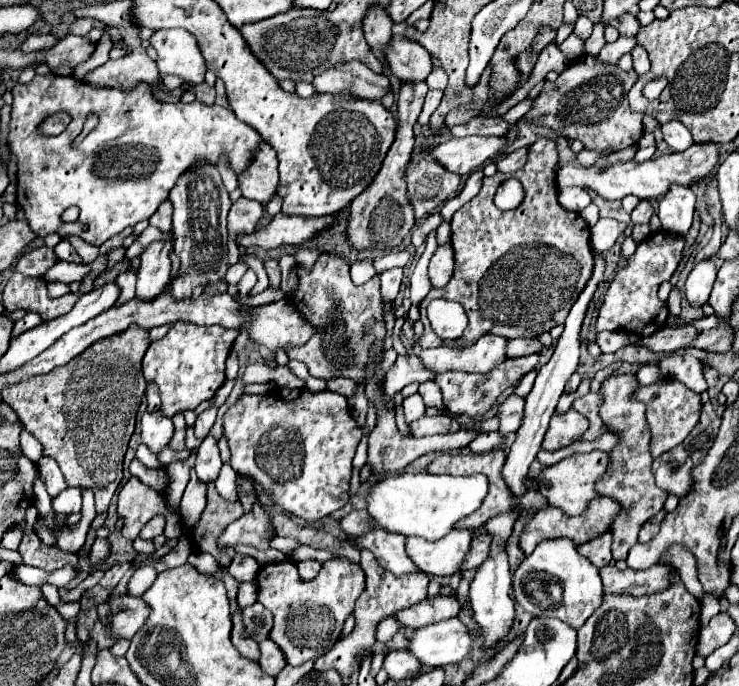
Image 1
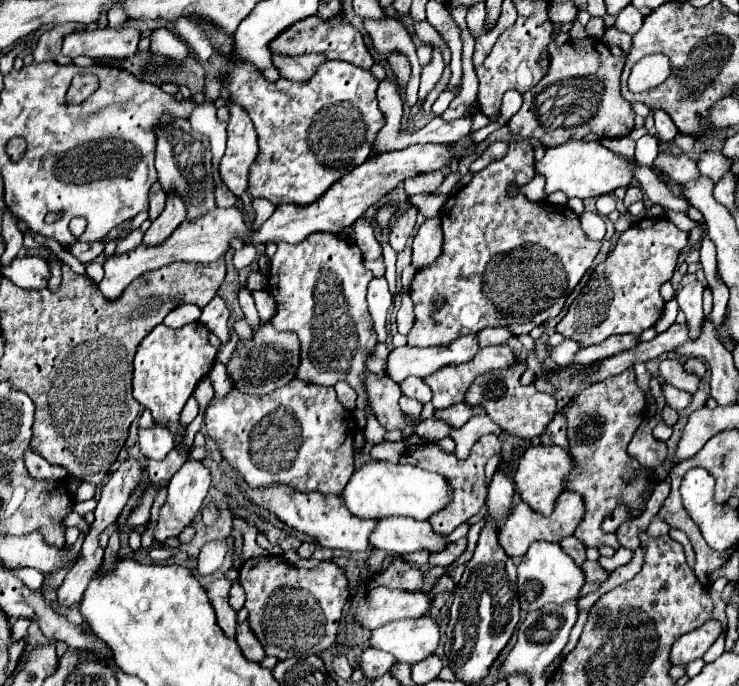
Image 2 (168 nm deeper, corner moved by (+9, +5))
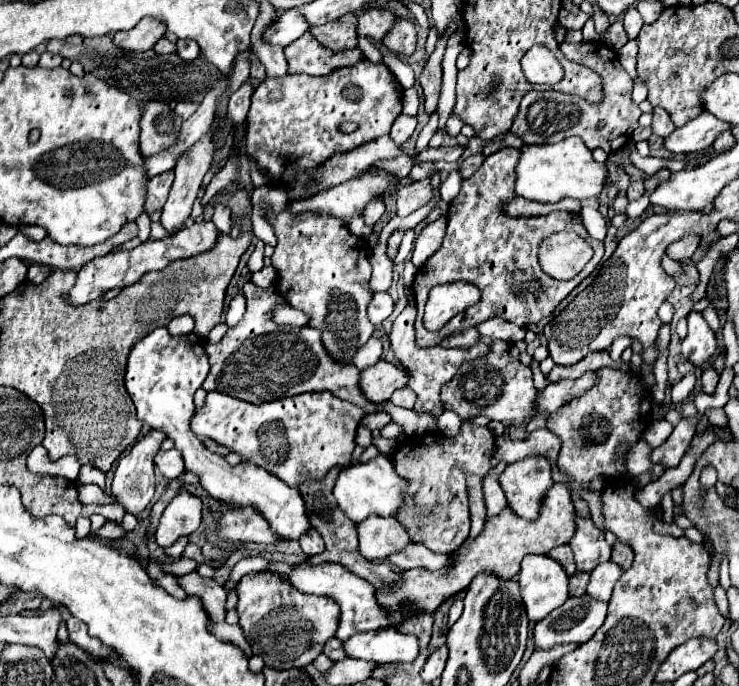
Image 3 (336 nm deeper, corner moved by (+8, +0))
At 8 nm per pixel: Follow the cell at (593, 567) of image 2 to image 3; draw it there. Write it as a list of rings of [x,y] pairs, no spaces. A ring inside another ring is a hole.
[[[576,573],[570,577],[570,597],[582,597],[586,593],[590,573]]]

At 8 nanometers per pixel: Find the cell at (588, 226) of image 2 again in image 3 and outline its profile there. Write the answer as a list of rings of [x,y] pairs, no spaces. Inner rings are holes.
[[[582,207],[580,217],[582,217],[584,227],[588,229],[590,237],[604,241],[604,237],[606,237],[606,219],[600,215],[600,211],[594,209],[594,207]]]

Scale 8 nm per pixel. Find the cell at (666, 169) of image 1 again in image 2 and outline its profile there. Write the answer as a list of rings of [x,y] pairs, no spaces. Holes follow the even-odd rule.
[[[571,140],[561,146],[547,148],[543,160],[535,164],[535,172],[547,178],[545,192],[551,194],[555,190],[561,190],[569,198],[573,196],[597,198],[603,194],[613,194],[617,188],[627,188],[635,180],[635,170],[637,162],[613,154],[601,142],[583,142],[583,140]]]

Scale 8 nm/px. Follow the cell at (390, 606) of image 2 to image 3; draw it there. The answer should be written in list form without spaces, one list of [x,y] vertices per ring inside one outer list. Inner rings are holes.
[[[308,561],[300,565],[270,563],[268,571],[288,581],[294,589],[302,593],[314,593],[314,595],[324,595],[324,597],[334,599],[340,605],[340,621],[338,621],[338,631],[336,631],[336,639],[340,641],[346,641],[350,635],[358,631],[384,629],[388,625],[388,613],[384,609],[378,609],[378,603],[376,603],[376,587],[370,585],[366,579],[356,577],[354,573],[350,573],[346,567],[338,563],[326,563],[326,565],[310,565]]]

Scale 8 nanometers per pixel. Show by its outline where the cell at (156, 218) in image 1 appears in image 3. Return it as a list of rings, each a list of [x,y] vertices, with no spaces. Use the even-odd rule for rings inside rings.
[[[166,171],[158,177],[152,177],[146,185],[146,203],[144,203],[144,211],[150,215],[154,211],[160,211],[162,205],[166,203],[166,197],[170,193],[174,181],[174,171]]]

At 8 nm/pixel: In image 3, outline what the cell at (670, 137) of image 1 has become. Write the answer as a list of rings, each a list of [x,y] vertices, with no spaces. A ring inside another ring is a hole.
[[[654,107],[652,115],[654,115],[654,119],[652,119],[652,133],[658,135],[658,137],[668,137],[668,135],[674,131],[676,125],[672,123],[670,115],[666,113],[666,109]]]

